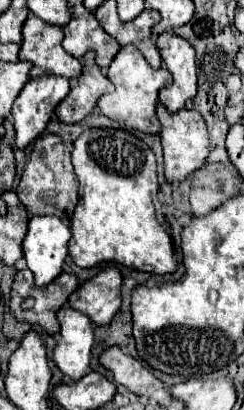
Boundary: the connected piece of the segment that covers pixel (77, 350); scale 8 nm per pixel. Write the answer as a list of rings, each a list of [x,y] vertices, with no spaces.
[[[63,305],[57,313],[61,323],[57,347],[53,351],[53,361],[63,375],[79,381],[89,373],[91,349],[93,349],[93,323],[87,315],[75,311],[71,305]]]

